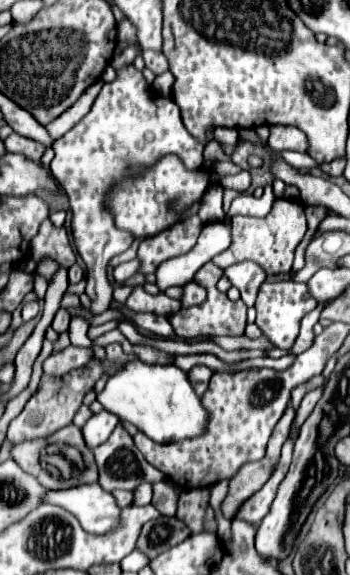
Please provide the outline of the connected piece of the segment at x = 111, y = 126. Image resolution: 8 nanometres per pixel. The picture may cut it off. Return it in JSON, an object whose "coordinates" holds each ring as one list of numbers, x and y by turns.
{"coordinates":[[132,63,118,71,118,77,104,85,90,113,82,117,66,135,54,141,56,157,50,163,52,175,70,197,72,237,76,251,86,263,86,293,92,299,92,313,104,313,112,301,112,285,106,275,108,261,126,251,134,235,114,225,114,213,108,209,108,193,128,177,138,177,154,167,166,155,178,155,186,169,204,165,204,147,186,131,178,105,164,95,156,95]]}

